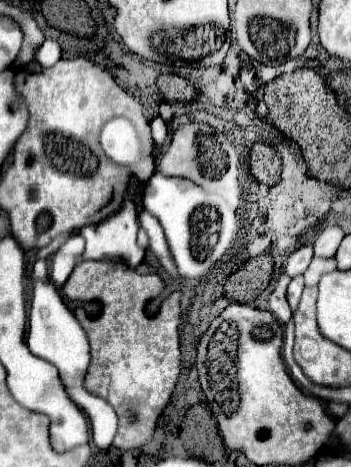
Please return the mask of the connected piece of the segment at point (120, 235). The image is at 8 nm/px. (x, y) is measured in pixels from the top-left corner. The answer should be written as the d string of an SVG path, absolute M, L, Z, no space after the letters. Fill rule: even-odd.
M126 200L124 206L108 216L106 220L98 224L84 226L80 234L86 240L86 250L82 258L92 258L92 260L114 260L114 262L124 262L128 268L136 268L144 260L144 250L136 244L136 232L138 232L138 210L132 200Z

